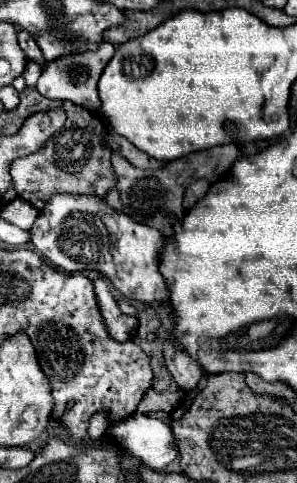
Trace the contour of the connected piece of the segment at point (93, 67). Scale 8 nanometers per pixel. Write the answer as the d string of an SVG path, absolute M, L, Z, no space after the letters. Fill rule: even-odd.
M105 41L105 43L101 43L101 47L97 47L97 51L63 55L57 61L49 61L49 63L45 63L45 69L37 81L37 91L47 99L61 99L61 101L67 99L67 101L73 101L75 105L81 105L81 107L97 113L99 105L101 105L101 97L97 95L97 79L101 77L101 71L105 69L105 63L109 63L113 53L115 53L115 45Z

